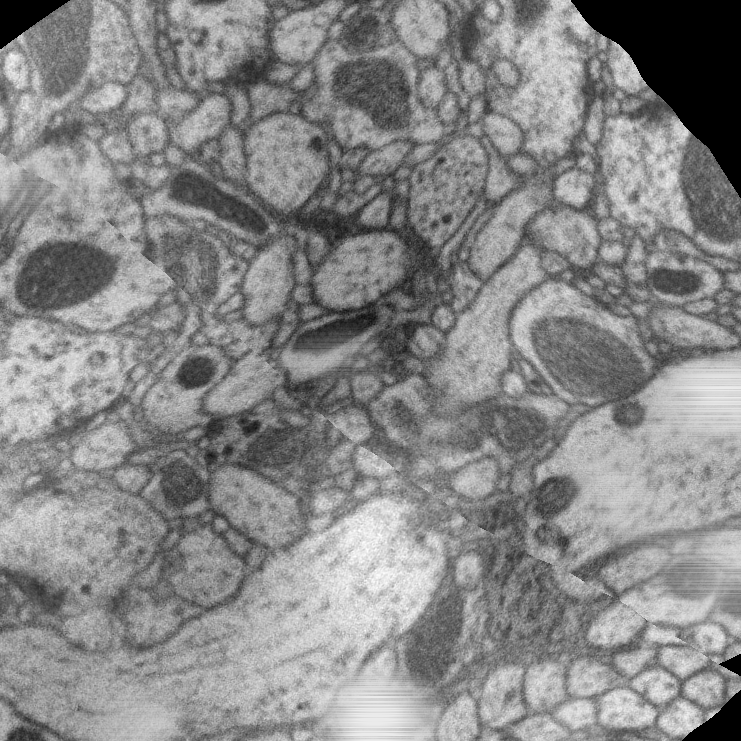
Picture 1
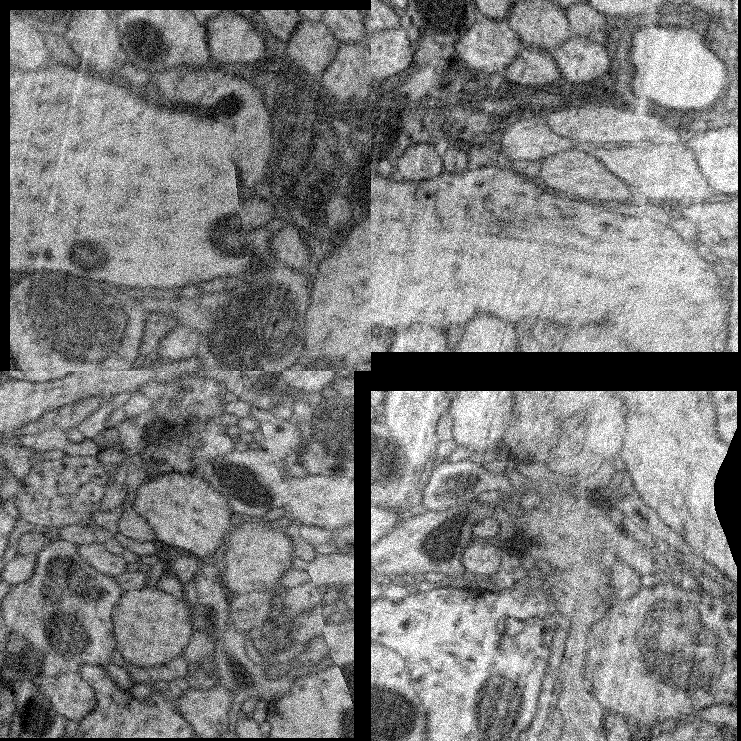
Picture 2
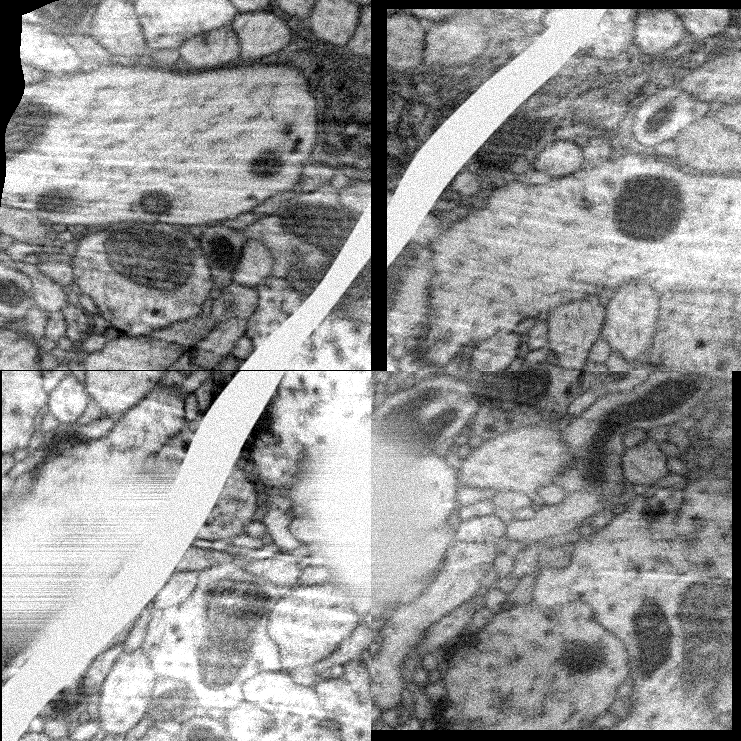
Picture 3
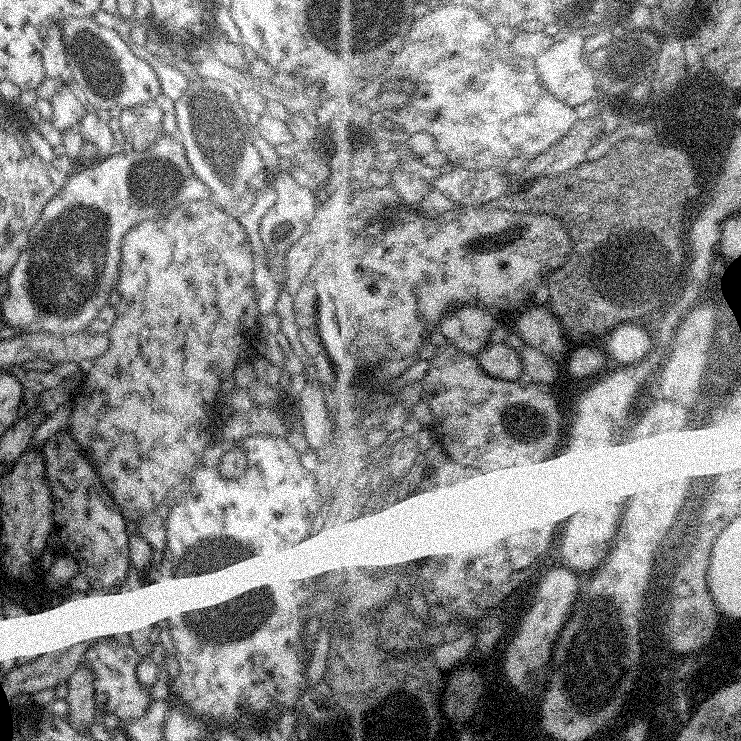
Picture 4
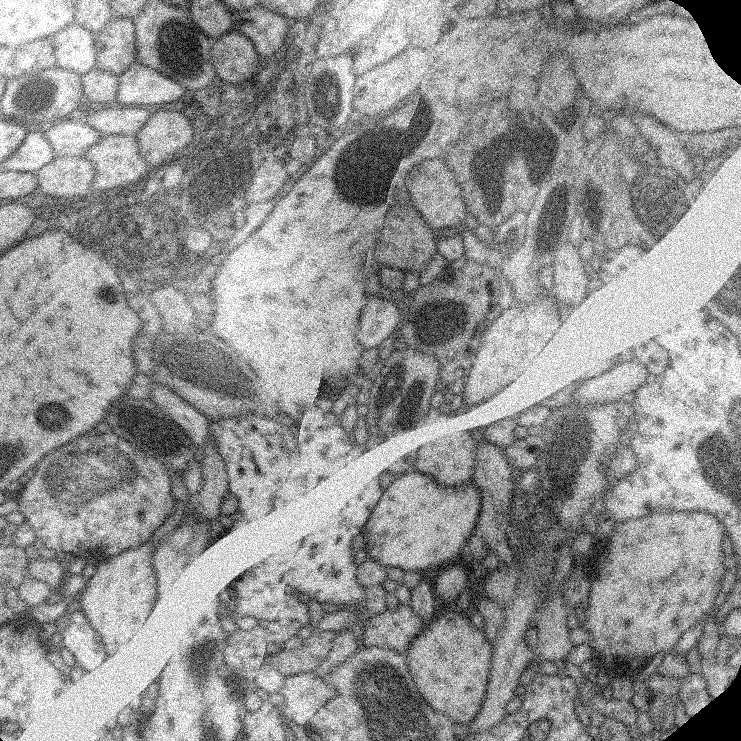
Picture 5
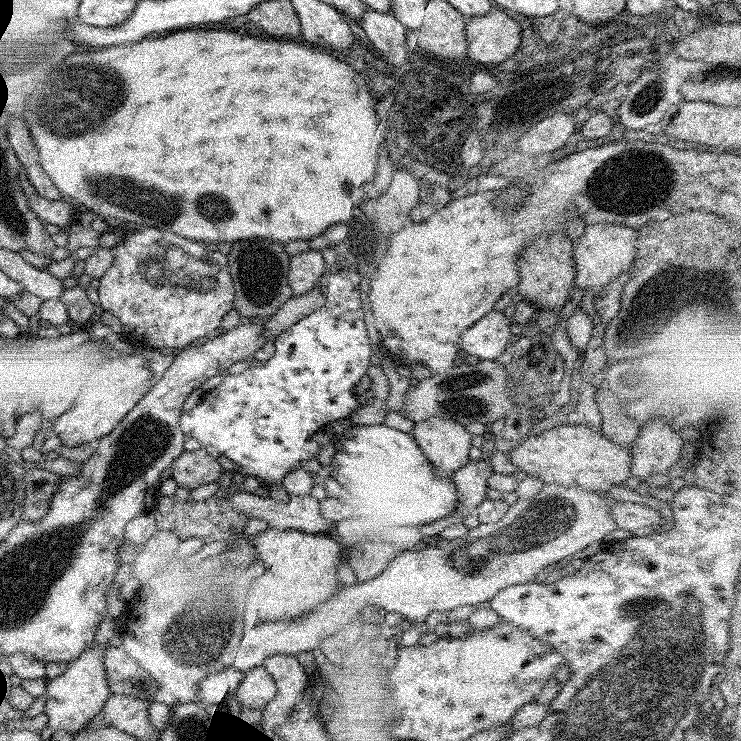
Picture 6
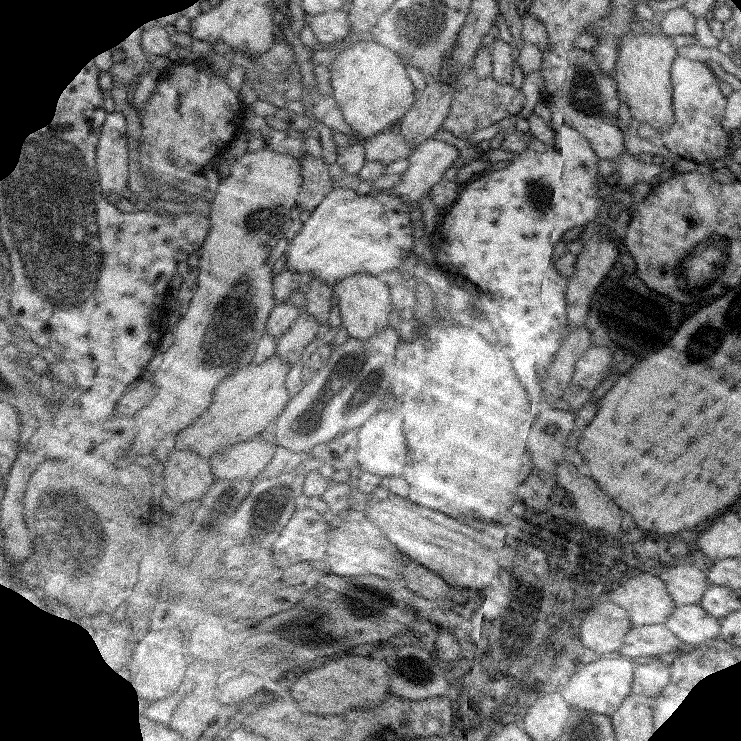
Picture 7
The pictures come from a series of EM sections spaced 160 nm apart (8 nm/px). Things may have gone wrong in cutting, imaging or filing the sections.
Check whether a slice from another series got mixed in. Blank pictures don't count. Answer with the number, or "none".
4

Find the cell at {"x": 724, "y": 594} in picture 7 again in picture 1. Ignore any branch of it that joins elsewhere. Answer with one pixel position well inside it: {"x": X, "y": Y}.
{"x": 579, "y": 714}

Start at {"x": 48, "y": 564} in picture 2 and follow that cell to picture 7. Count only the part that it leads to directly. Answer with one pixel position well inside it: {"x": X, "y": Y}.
{"x": 421, "y": 26}

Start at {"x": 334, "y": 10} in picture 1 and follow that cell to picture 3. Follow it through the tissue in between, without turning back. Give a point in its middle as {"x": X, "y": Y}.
{"x": 246, "y": 724}

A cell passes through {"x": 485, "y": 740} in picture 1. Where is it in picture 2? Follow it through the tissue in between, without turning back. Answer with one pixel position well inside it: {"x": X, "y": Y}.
{"x": 373, "y": 15}

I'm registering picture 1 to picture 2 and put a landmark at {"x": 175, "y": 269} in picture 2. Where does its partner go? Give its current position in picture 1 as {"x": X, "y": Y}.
{"x": 569, "y": 444}

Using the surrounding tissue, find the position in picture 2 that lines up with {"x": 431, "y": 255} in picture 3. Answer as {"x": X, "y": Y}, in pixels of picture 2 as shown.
{"x": 305, "y": 280}

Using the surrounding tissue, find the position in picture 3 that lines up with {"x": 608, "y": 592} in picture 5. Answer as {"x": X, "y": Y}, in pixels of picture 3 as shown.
{"x": 473, "y": 666}

